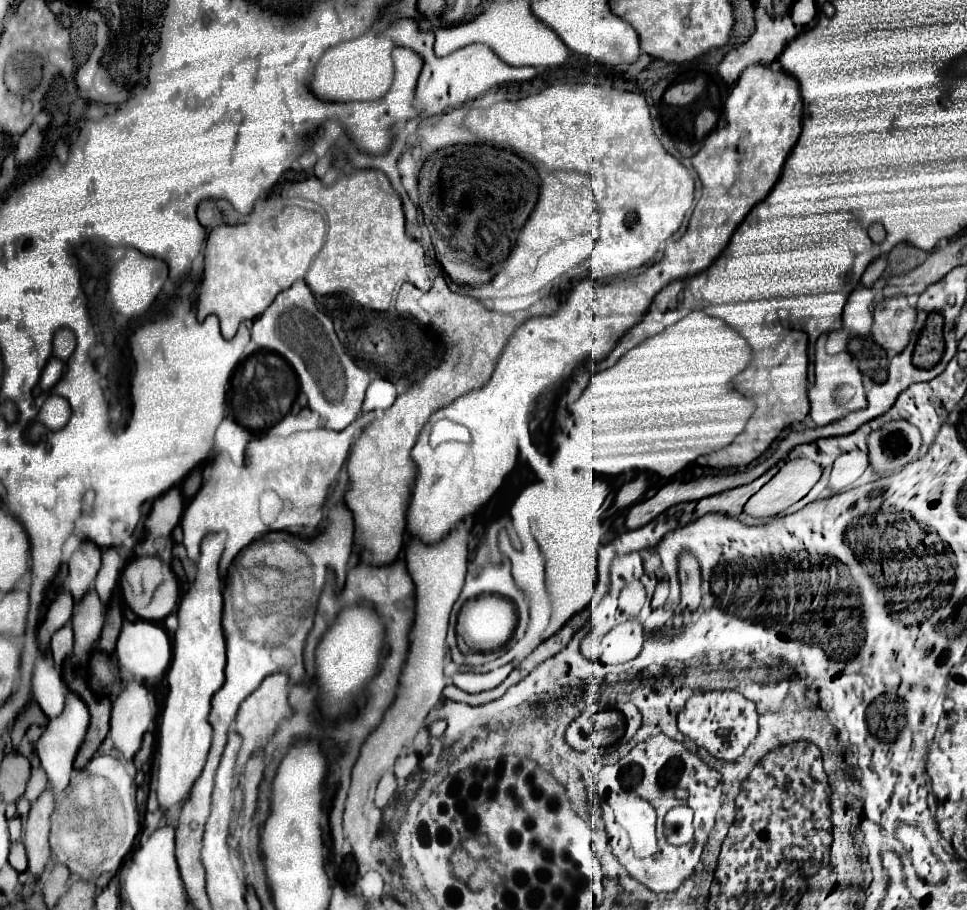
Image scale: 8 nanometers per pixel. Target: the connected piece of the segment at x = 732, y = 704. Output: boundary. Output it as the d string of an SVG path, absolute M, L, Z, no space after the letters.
M711 691L695 695L687 701L677 717L679 731L689 737L697 747L707 749L713 757L735 761L745 753L749 743L757 737L757 709L755 703L735 691Z

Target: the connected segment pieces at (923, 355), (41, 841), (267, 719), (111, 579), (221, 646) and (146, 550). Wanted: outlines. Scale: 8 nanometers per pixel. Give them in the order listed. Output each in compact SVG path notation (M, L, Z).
M931 311L919 339L915 343L913 365L921 369L931 369L943 355L945 341L943 341L943 315Z
M47 785L47 789L39 795L39 799L31 805L29 815L25 819L25 849L29 859L29 871L37 877L43 875L45 865L51 859L49 849L49 817L55 807L55 795L53 789Z
M285 675L269 677L265 683L261 683L261 687L253 695L249 695L243 701L239 715L237 715L237 727L235 727L239 731L239 735L243 737L243 745L241 745L239 759L237 759L237 781L239 781L239 775L243 771L245 761L255 751L255 747L259 747L259 739L263 737L263 741L265 741L265 737L271 735L273 727L283 719L287 709L289 709L289 705L287 705L287 677Z
M115 547L103 549L101 569L99 569L97 577L95 577L95 589L99 591L99 597L103 599L103 603L109 601L111 591L113 591L113 587L117 585L119 573L121 573L121 559L119 559L119 555L117 555L117 549L115 549Z
M209 533L201 541L201 553L197 559L197 577L189 585L189 591L183 593L177 609L177 619L179 627L175 631L173 639L173 661L171 667L167 669L167 685L169 685L169 695L167 703L163 709L163 717L159 723L159 773L157 773L157 797L159 805L163 811L167 811L171 805L177 805L187 799L191 785L199 777L209 747L211 747L211 725L207 723L209 715L209 701L213 693L223 685L225 681L225 639L221 631L221 609L223 609L223 597L221 597L221 577L219 577L219 559L223 553L223 533Z
M171 487L167 493L155 499L153 509L145 521L147 537L135 543L135 555L151 555L163 563L171 563L171 531L179 523L185 509L185 497L181 487Z

